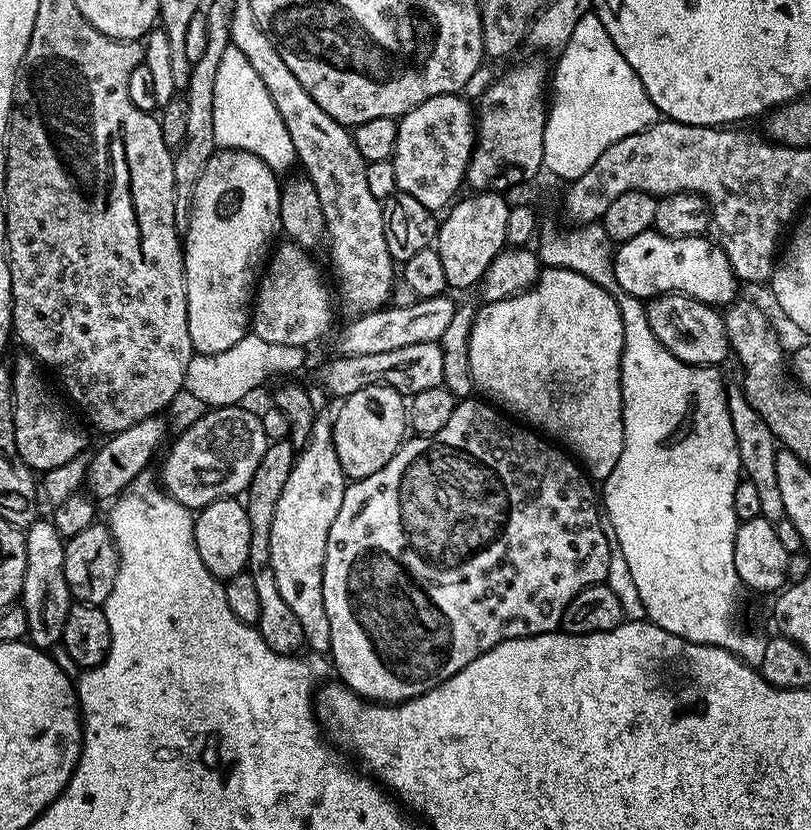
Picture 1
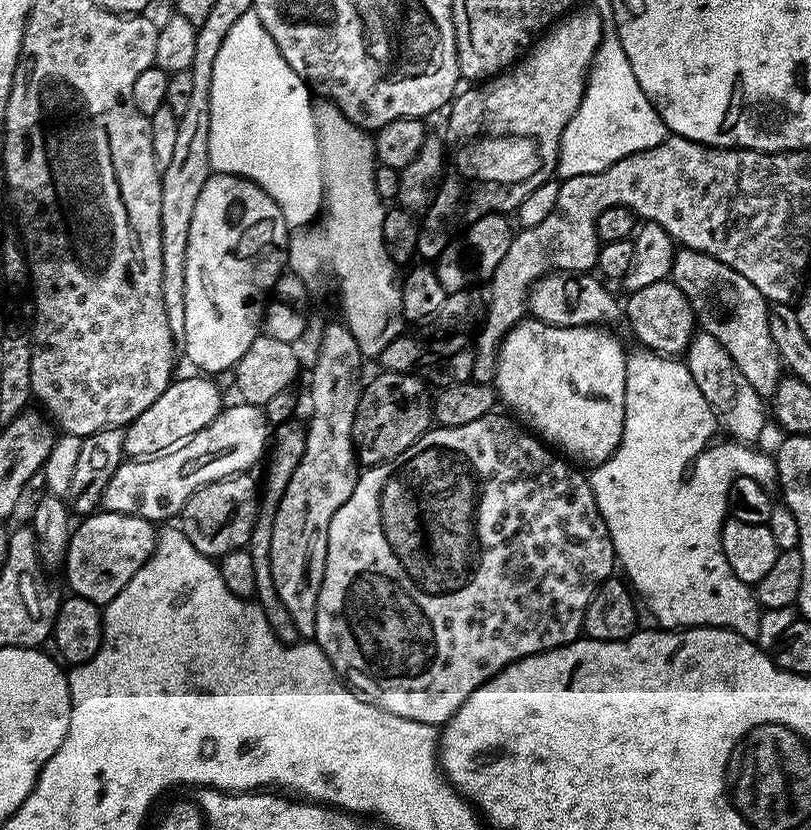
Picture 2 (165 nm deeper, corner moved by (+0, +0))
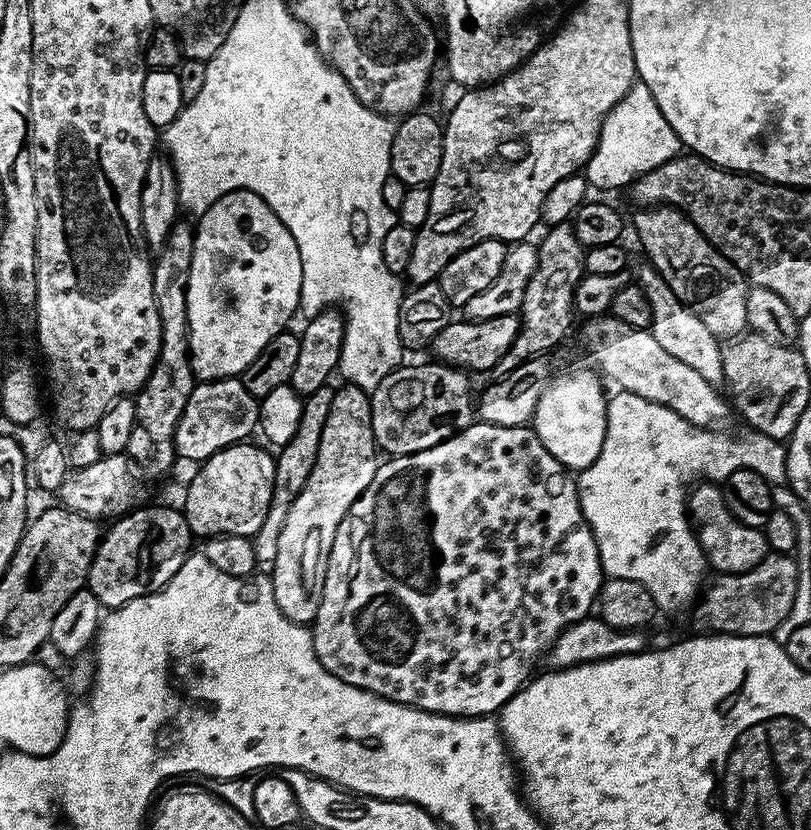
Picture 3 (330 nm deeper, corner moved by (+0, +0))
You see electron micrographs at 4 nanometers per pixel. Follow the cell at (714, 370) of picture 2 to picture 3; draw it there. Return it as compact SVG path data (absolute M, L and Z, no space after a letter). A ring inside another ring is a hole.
M644 262L641 266L638 283L648 300L648 309L652 315L650 331L654 338L658 338L658 346L662 346L662 350L666 350L674 358L686 362L686 366L690 366L696 373L702 374L706 382L715 386L723 385L722 344L717 336L710 334L710 330L706 330L702 318L698 318L698 314L691 312L682 303L678 294L670 290L662 274L658 274L658 270L652 267L651 263Z

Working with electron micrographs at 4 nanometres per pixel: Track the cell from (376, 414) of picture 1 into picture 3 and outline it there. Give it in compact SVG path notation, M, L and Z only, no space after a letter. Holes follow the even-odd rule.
M412 364L395 368L370 394L376 447L389 457L412 456L474 423L474 392L469 373L451 364Z

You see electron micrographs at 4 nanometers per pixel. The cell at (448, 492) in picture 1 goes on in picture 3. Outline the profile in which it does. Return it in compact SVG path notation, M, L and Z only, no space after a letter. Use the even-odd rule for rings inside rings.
M474 422L470 427L455 432L446 442L430 446L430 450L412 456L394 456L377 467L374 482L356 499L354 506L342 518L334 546L330 550L328 569L322 590L322 602L316 619L310 625L314 650L342 682L358 686L399 704L421 708L423 712L437 712L440 716L486 716L499 713L515 692L519 692L533 675L536 663L552 647L554 641L572 624L589 619L606 577L588 519L580 505L580 490L569 469L556 461L554 454L542 446L531 427L494 426Z

